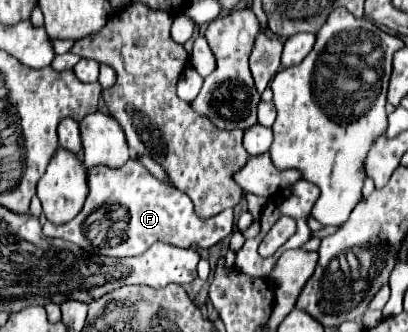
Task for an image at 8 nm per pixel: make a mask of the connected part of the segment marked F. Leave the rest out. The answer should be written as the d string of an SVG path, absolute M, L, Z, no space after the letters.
M129 159L123 167L111 169L111 167L93 167L89 169L89 197L85 201L85 207L81 209L81 213L63 223L63 225L55 225L47 221L42 226L47 237L61 237L65 241L69 241L69 233L73 235L73 243L77 243L79 247L91 247L91 243L87 243L87 235L83 235L83 227L79 227L79 223L83 223L85 213L97 211L99 207L109 207L109 205L123 205L127 207L129 213L129 223L127 223L127 239L123 243L119 243L119 247L111 247L111 251L107 251L107 255L111 257L133 257L133 255L141 255L145 253L155 241L163 241L181 249L189 249L189 247L199 247L199 249L209 249L215 243L219 243L223 237L229 236L235 225L235 217L233 209L226 209L213 217L199 217L195 215L193 207L187 207L187 195L175 187L169 187L167 183L161 183L159 179L155 179L139 161Z

